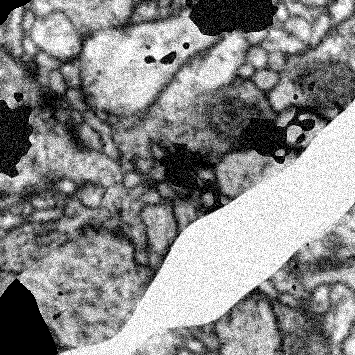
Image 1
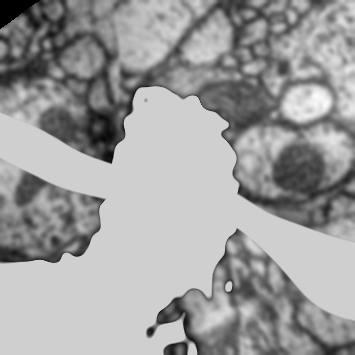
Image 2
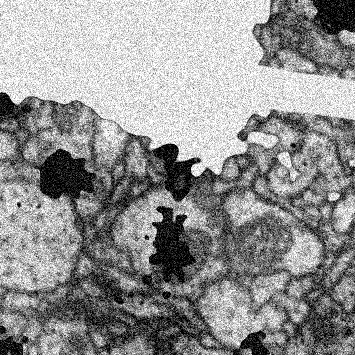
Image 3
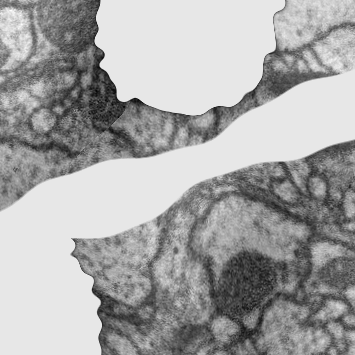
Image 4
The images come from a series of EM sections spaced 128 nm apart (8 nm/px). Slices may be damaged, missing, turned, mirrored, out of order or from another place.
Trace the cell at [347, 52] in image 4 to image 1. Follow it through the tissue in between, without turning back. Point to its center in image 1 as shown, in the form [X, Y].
[214, 65]

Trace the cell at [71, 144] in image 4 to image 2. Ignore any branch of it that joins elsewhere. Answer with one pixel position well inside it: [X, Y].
[47, 196]

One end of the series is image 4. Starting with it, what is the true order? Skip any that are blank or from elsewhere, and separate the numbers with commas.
4, 3, 2, 1

